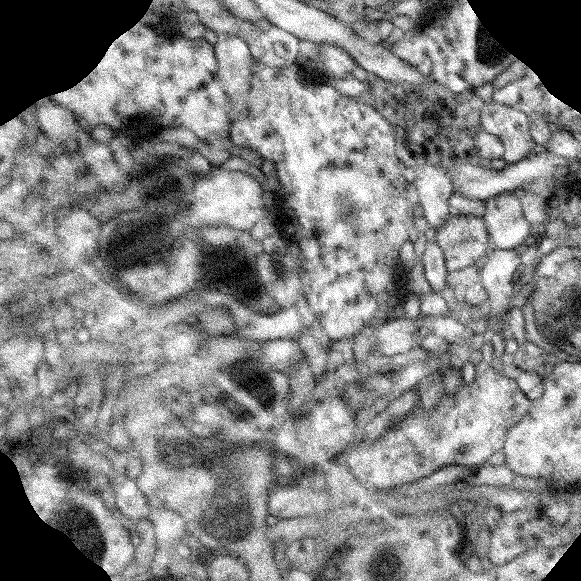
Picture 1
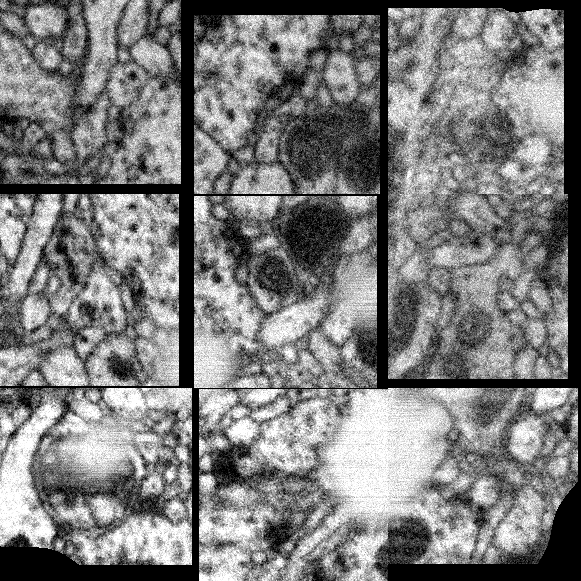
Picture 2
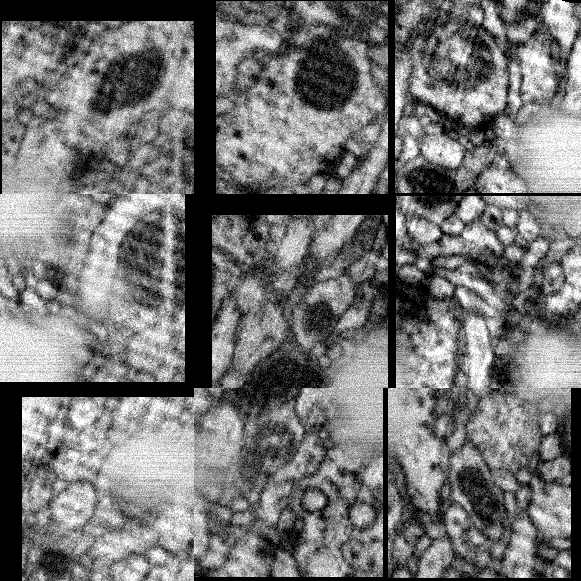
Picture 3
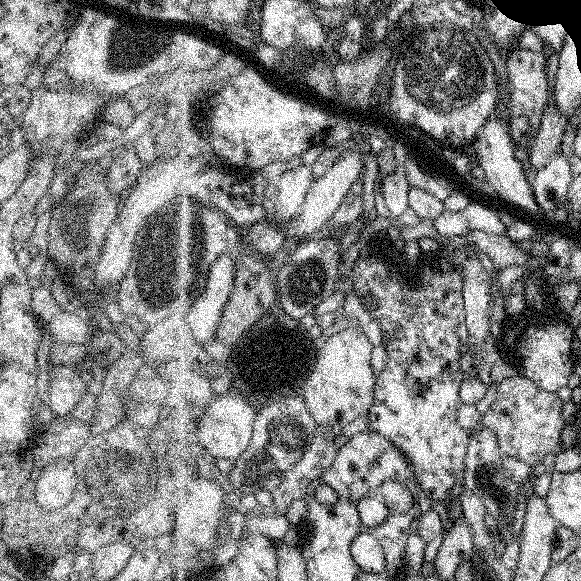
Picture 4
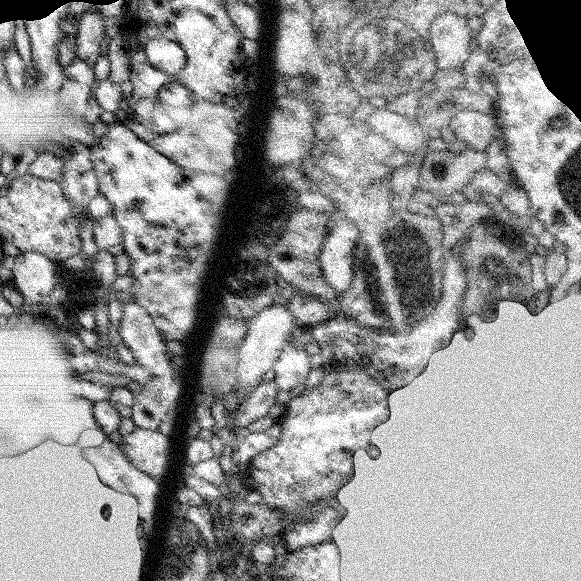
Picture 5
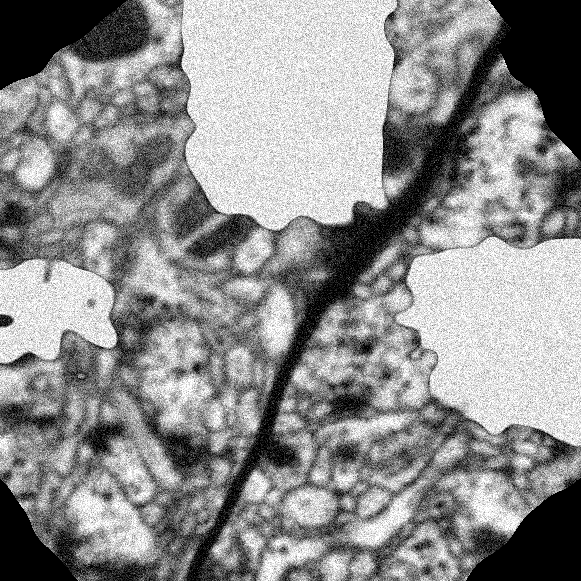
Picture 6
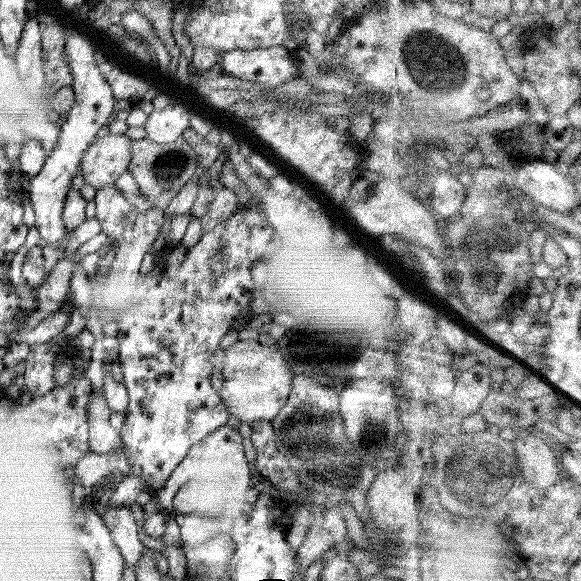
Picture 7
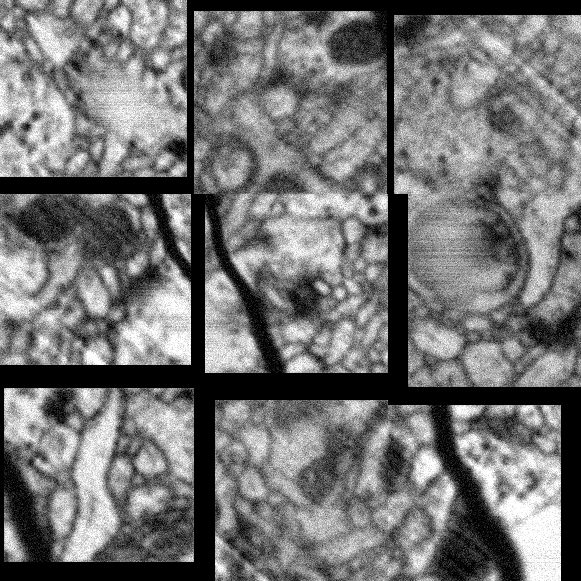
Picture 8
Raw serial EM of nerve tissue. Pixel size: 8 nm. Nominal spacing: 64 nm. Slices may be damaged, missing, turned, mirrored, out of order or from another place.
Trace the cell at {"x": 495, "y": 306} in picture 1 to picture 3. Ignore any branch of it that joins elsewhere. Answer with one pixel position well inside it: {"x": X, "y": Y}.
{"x": 438, "y": 150}

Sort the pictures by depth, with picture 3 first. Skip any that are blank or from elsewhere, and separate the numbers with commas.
3, 4, 5, 7, 6, 2, 8, 1

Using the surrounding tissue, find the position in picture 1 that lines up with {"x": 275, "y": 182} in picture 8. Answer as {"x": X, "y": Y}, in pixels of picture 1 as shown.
{"x": 238, "y": 534}

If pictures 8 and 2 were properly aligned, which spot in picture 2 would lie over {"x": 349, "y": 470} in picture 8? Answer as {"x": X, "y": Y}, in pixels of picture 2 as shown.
{"x": 441, "y": 329}

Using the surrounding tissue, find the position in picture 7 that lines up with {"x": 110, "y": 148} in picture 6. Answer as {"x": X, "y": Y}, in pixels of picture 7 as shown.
{"x": 513, "y": 252}

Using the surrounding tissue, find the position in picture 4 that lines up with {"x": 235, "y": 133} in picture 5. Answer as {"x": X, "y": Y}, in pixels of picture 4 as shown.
{"x": 338, "y": 464}

